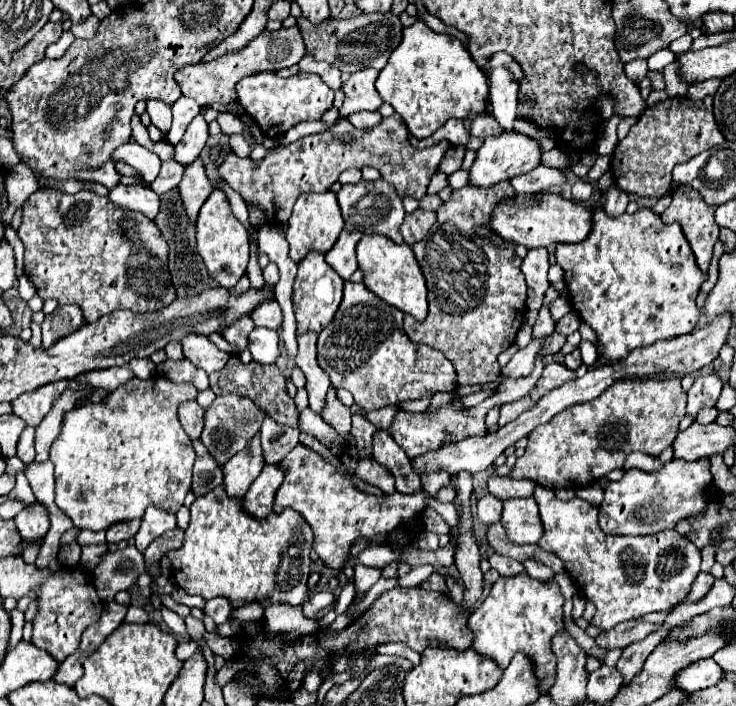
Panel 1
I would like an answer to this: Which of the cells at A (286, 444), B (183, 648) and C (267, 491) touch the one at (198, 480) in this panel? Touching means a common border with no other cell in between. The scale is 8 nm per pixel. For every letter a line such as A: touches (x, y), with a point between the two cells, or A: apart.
A: apart
B: apart
C: apart

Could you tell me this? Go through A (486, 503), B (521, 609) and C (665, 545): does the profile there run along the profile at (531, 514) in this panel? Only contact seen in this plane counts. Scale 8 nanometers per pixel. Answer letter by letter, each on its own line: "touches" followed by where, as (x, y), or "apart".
A: touches (502, 510)
B: apart
C: touches (539, 517)

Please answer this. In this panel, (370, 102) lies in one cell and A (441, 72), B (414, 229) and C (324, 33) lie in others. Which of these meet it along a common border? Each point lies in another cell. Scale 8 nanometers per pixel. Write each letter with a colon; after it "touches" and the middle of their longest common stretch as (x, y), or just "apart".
A: touches (376, 89)
B: apart
C: touches (365, 67)

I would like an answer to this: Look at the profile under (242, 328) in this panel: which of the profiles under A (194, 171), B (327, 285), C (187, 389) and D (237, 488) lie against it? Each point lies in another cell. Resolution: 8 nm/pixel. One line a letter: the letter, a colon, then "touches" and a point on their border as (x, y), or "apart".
A: apart
B: apart
C: apart
D: apart

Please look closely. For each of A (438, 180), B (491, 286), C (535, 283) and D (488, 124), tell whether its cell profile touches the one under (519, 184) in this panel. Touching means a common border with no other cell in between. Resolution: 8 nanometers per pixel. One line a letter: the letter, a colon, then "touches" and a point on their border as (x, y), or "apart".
A: apart
B: touches (512, 187)
C: apart
D: apart

